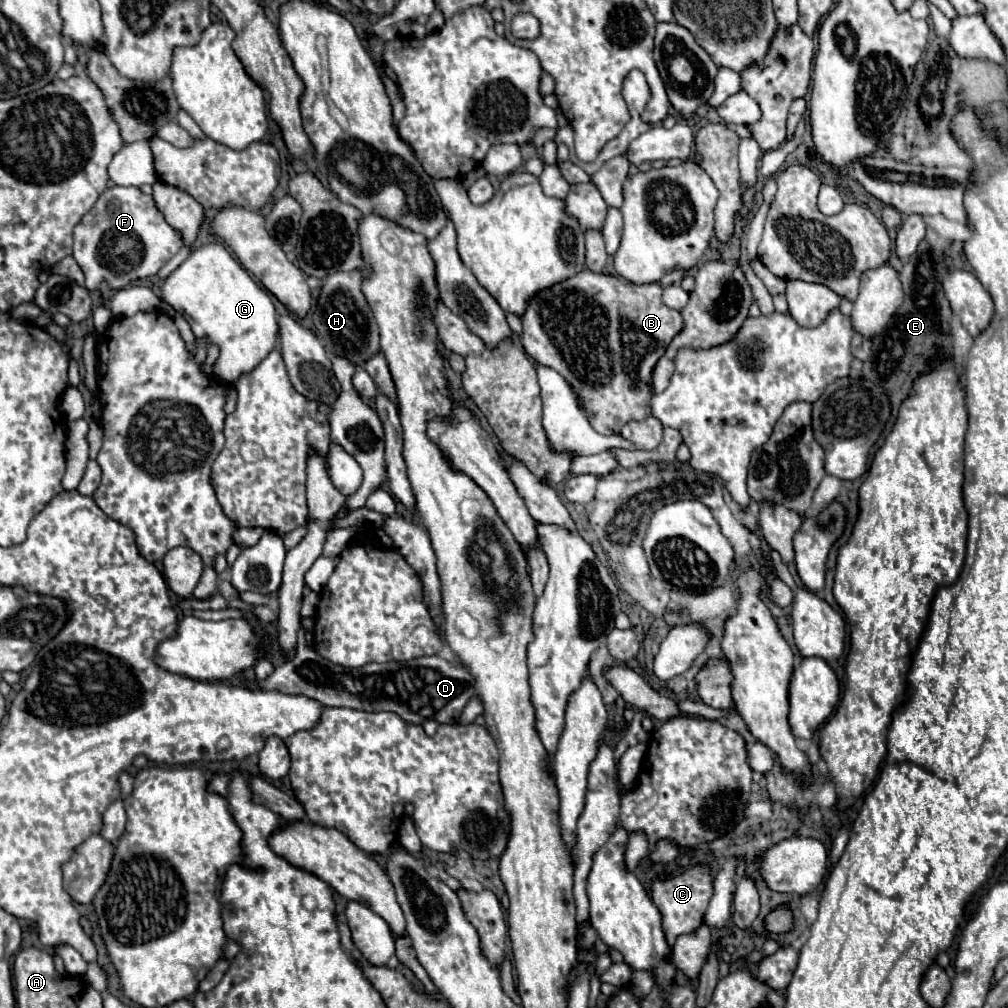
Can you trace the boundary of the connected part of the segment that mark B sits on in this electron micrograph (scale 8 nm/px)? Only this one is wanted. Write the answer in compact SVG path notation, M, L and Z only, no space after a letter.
M583 270L581 274L575 274L573 278L561 282L561 284L555 284L553 288L549 290L543 290L539 292L533 302L527 306L525 314L523 314L523 338L521 338L521 344L525 348L525 352L541 366L547 366L547 368L553 368L557 370L567 382L569 386L573 386L573 392L577 394L577 398L581 398L581 406L585 406L585 412L589 414L589 424L593 426L593 430L597 430L599 434L621 434L621 426L625 426L627 422L641 422L645 418L651 416L651 410L649 410L649 398L653 398L653 386L649 382L649 378L653 376L653 366L659 362L659 358L665 354L665 350L669 348L669 342L683 330L685 322L681 318L681 314L677 310L671 310L663 304L661 300L661 294L663 294L663 288L659 284L643 284L643 286L637 286L637 284L631 284L627 282L625 278L621 276L609 276L609 274L595 274L591 270Z

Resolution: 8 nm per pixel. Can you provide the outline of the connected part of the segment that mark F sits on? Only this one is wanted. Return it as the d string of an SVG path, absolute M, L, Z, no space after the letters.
M133 186L107 188L89 214L75 226L73 238L73 258L85 274L89 292L99 290L101 282L107 282L111 290L121 290L133 280L151 278L183 246L179 234L155 208L153 198Z

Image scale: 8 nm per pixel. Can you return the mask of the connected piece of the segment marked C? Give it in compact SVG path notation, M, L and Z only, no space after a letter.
M695 864L681 874L659 874L651 882L651 898L657 910L663 916L663 932L667 936L669 946L681 936L681 934L693 934L697 926L703 924L703 916L707 910L707 904L713 896L713 876L707 864Z

